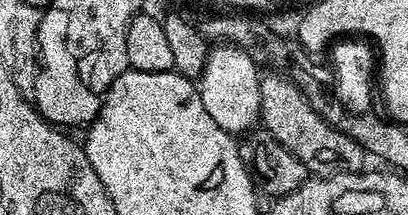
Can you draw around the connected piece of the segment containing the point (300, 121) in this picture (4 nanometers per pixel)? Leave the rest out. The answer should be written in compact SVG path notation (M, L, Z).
M264 74L260 80L260 122L263 129L278 144L282 144L302 164L306 164L309 175L329 178L339 174L359 174L365 169L366 151L350 136L343 134L337 126L326 124L318 112L306 100L306 96L291 77L280 74Z

